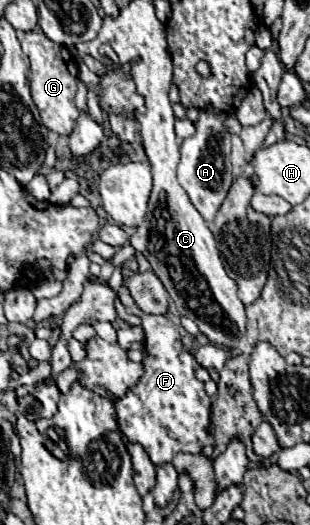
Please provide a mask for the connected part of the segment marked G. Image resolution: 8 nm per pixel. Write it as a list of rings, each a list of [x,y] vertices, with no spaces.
[[[29,31],[25,33],[21,47],[25,55],[31,61],[31,97],[39,109],[39,115],[49,131],[55,131],[59,135],[69,135],[75,127],[75,121],[79,117],[79,111],[75,107],[75,93],[77,93],[77,63],[73,55],[67,51],[67,47],[53,43],[45,33],[41,31]]]

